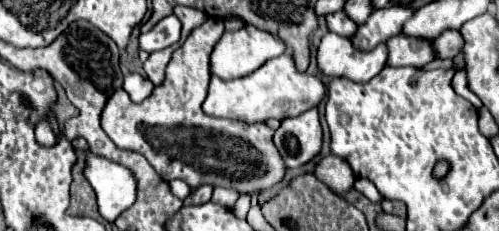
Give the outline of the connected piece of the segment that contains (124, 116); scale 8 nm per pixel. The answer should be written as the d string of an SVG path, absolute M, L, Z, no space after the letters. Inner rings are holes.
M210 17L204 25L196 27L188 35L188 39L184 41L184 45L180 49L174 51L174 55L166 67L166 81L160 87L156 87L148 99L144 99L142 103L132 103L124 89L116 89L102 111L102 129L106 131L106 135L112 135L112 141L118 147L134 149L134 151L142 153L164 181L182 179L190 185L192 193L200 185L206 185L206 183L210 183L214 187L232 187L240 193L268 189L284 177L284 169L286 169L278 149L272 143L274 131L266 123L216 119L202 111L202 103L206 99L206 89L208 89L208 81L210 81L210 53L222 35L224 35L224 21Z

